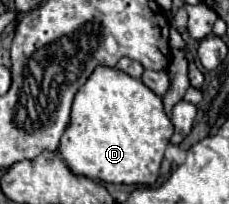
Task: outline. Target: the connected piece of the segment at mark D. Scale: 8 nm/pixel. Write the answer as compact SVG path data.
M97 67L89 81L75 95L71 125L61 137L59 153L63 159L67 159L67 167L73 175L89 177L103 183L155 185L159 177L159 165L163 161L163 153L171 135L173 123L163 111L161 97L157 97L149 87L145 87L141 79L133 79L113 67Z

